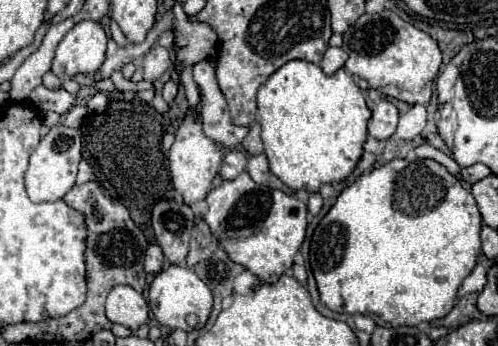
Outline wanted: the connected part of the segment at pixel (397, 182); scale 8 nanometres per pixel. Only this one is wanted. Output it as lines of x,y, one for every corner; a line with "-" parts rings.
394,159
382,167
376,167
370,173
360,175
346,189
342,189
342,193
336,197
336,203
330,207
330,211
316,225
316,231
314,231
312,241
310,241
310,267
312,267
314,279
316,279
318,291
320,291
320,301
336,313
368,315
376,321
376,325
382,325
382,327
420,325
420,323
440,319
440,317
450,313
450,309
454,307
456,295
458,295
458,287
462,285
462,281
468,277
468,273
476,265
476,259
480,255
480,229
482,229
482,217
480,217
480,211
476,207
472,193
468,189
464,189
460,185
460,181
456,177
452,177
448,173
448,169
442,167
440,163
436,163
432,159
416,159
416,161

